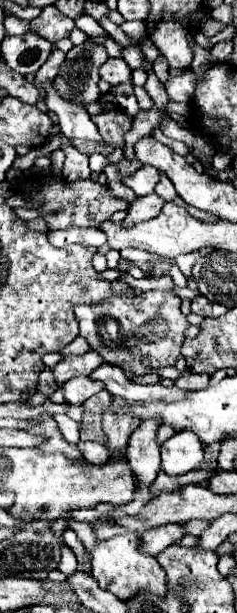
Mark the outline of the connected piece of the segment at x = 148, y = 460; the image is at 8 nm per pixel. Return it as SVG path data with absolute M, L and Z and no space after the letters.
M146 418L146 422L142 422L138 430L130 434L130 442L126 446L126 458L136 474L138 490L134 502L116 506L116 510L122 510L126 514L138 514L144 508L144 504L150 500L148 486L154 482L160 470L160 446L156 442L158 428L160 426L158 422L154 422L154 418Z

